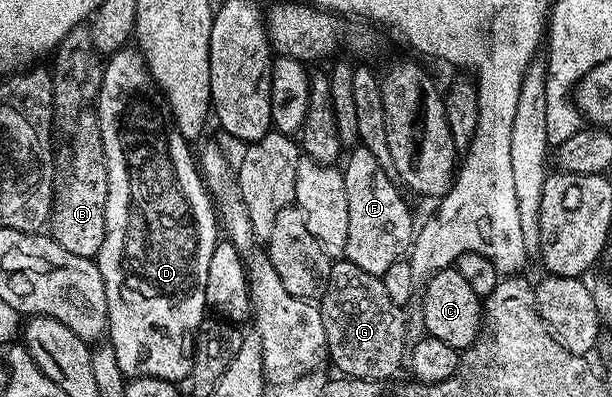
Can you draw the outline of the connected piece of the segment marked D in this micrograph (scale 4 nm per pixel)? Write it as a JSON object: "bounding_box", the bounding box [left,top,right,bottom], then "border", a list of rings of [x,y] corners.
{"bounding_box":[94,45,218,381],"border":[[[129,45],[107,56],[103,64],[102,85],[100,93],[96,97],[94,110],[100,119],[102,129],[102,145],[106,157],[106,169],[108,170],[108,196],[106,197],[106,237],[102,241],[102,249],[95,257],[98,269],[104,278],[106,285],[106,305],[108,306],[107,338],[114,349],[114,357],[118,357],[118,369],[128,379],[141,379],[142,377],[154,377],[169,381],[187,380],[192,371],[192,354],[196,344],[196,334],[200,323],[206,318],[206,272],[210,266],[210,256],[214,254],[218,242],[218,214],[213,200],[210,198],[208,188],[204,186],[204,180],[200,173],[194,151],[191,151],[189,140],[182,137],[182,133],[176,127],[172,119],[172,111],[161,93],[160,87],[152,80],[148,66],[144,64],[144,56],[135,46]]]}

